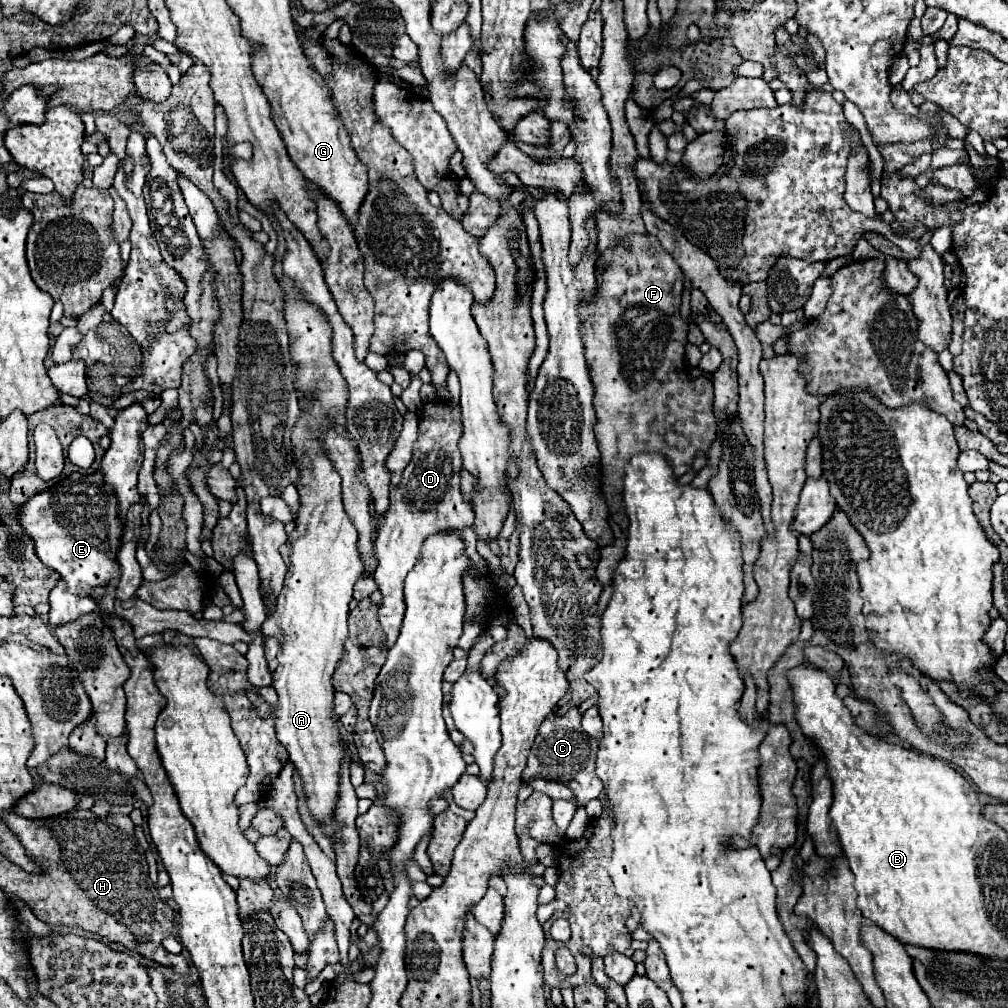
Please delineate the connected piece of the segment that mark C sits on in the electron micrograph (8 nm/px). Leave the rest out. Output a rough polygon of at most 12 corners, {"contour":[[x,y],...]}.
{"contour":[[579,707],[541,723],[523,783],[567,785],[585,805],[603,791],[599,741]]}

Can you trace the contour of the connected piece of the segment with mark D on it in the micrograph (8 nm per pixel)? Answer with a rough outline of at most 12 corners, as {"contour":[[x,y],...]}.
{"contour":[[425,403],[375,539],[385,649],[403,581],[435,533],[471,527],[459,491],[459,409]]}

